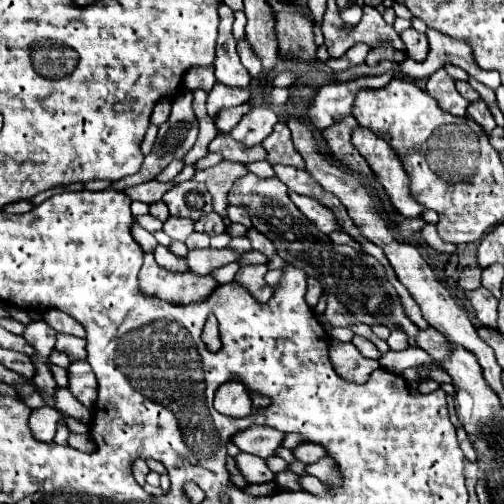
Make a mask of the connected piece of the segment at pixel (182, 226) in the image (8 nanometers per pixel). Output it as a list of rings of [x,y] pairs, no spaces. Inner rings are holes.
[[[168,217],[168,221],[164,223],[164,233],[170,239],[176,241],[186,241],[186,237],[194,231],[194,221],[192,219],[184,219],[184,217]]]

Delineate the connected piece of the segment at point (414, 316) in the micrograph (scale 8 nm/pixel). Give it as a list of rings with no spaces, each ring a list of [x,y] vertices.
[[[394,283],[394,287],[396,287],[396,291],[398,291],[398,295],[400,295],[400,301],[402,301],[402,305],[404,305],[404,311],[406,311],[406,315],[420,327],[420,329],[426,329],[428,327],[428,321],[424,319],[424,315],[420,313],[420,307],[418,307],[418,303],[410,297],[410,293],[408,293],[408,289],[402,285],[402,283]]]

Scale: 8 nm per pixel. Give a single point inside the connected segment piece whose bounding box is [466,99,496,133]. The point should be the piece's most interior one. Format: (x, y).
(479, 111)

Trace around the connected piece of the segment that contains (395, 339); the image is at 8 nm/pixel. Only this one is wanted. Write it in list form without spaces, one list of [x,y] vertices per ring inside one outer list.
[[[392,331],[392,335],[388,337],[386,343],[388,343],[388,347],[392,351],[404,351],[404,349],[408,349],[408,341],[406,341],[406,335],[402,331]]]

